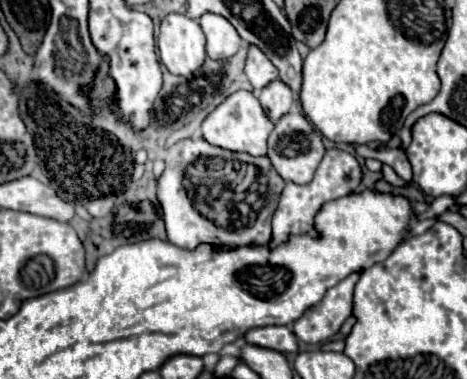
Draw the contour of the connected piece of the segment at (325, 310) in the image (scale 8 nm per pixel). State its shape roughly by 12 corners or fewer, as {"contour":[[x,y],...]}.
{"contour":[[358,276],[332,286],[292,324],[298,340],[322,344],[352,314]]}

